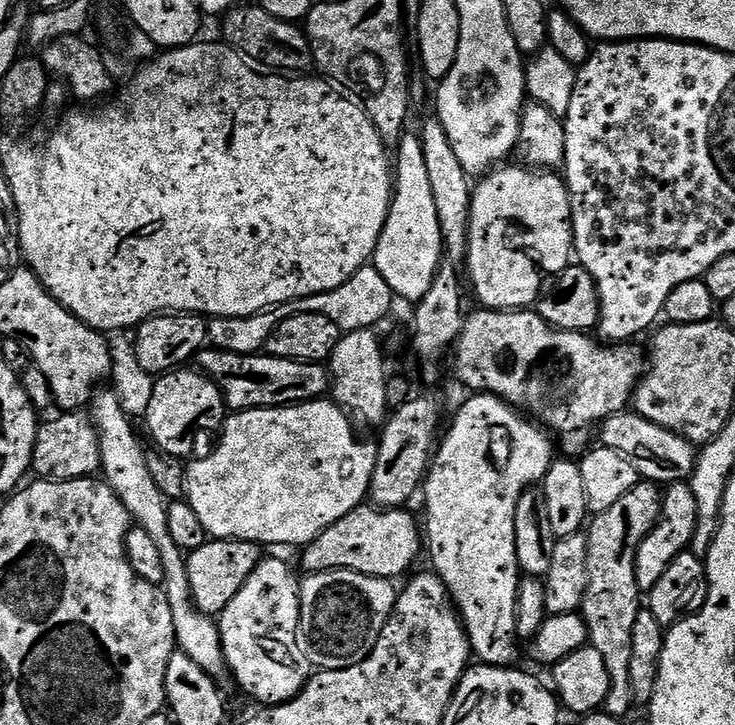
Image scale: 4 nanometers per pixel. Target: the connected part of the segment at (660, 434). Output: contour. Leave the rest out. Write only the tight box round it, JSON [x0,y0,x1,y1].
[598,410,697,486]

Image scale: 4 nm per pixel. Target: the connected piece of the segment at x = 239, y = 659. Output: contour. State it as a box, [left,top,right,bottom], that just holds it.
[218,559,314,706]

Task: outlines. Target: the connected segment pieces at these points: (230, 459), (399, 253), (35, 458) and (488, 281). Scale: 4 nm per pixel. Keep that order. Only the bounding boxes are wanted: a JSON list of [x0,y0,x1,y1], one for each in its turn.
[[184,398,377,546],[374,138,445,302],[31,410,100,480],[466,166,574,310]]

